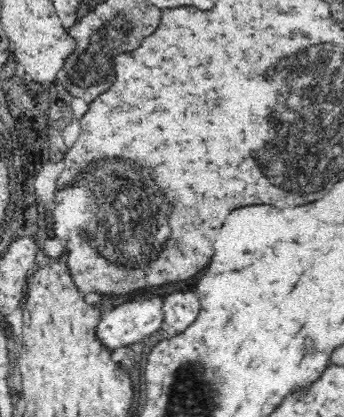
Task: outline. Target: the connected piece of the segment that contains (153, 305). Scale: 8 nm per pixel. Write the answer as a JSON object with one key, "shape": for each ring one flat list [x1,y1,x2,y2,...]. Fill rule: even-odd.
{"shape":[[135,295,125,303,102,312,97,331,111,351,145,341,164,327,163,300,155,295]]}

